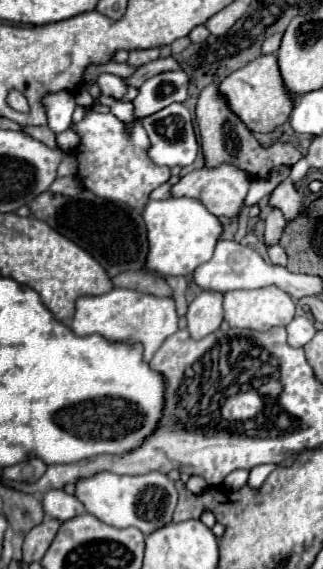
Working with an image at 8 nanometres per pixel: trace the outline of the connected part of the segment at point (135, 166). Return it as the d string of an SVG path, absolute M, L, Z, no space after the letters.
M91 111L81 123L71 127L81 135L81 143L75 149L79 159L79 179L83 187L97 197L141 209L149 193L169 179L169 167L159 167L147 157L149 139L139 123L133 125L131 133L125 133L125 125L121 125L121 121L117 121L111 113Z

